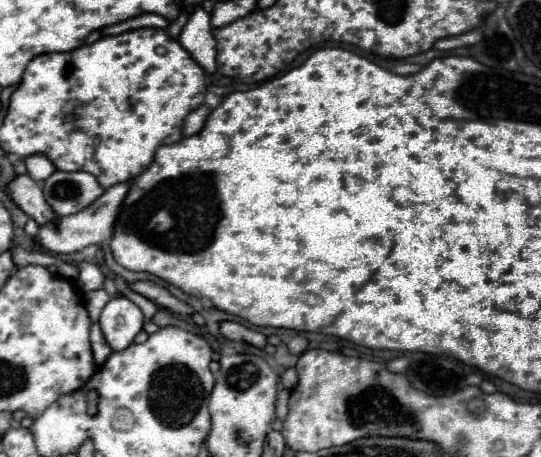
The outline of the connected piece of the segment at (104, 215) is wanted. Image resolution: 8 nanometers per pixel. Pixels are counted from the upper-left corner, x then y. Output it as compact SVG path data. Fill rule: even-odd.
M121 182L121 184L115 184L113 188L107 188L103 196L99 196L89 208L77 212L77 214L71 214L71 216L63 216L59 218L57 222L53 224L45 224L41 226L39 234L37 234L37 240L43 248L47 248L49 252L55 252L55 254L69 254L69 252L79 252L83 250L85 246L91 246L91 244L101 244L103 240L109 240L113 236L113 230L115 230L115 222L117 222L117 216L121 212L121 204L127 196L131 188L131 182Z

